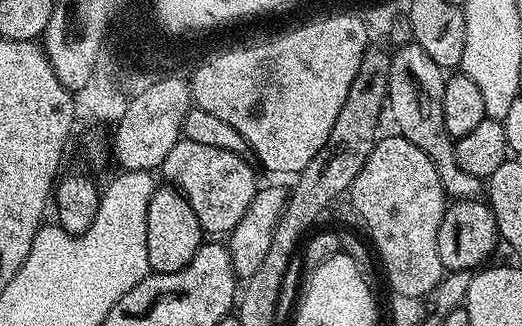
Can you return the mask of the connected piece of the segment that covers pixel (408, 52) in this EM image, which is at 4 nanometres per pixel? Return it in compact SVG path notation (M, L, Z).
M415 41L391 52L390 77L388 78L387 110L392 111L395 130L409 139L438 169L438 177L449 200L480 199L482 180L466 173L456 160L456 144L446 133L446 121L442 121L442 93L444 92L445 68L439 67Z

